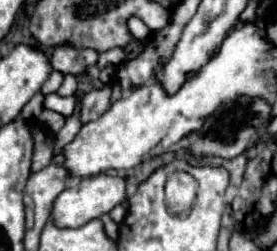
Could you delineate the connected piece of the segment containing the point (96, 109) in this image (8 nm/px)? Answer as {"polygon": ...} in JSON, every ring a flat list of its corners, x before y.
{"polygon":[[105,84,103,88,95,88,83,98,83,110,81,110,81,122,89,122,99,118,111,104,111,86]]}

